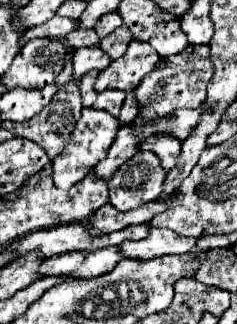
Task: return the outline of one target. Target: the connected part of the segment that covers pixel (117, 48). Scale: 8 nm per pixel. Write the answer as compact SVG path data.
M119 27L119 29L115 29L111 35L107 35L103 41L99 41L99 47L103 49L103 51L107 51L107 55L111 57L111 59L119 59L123 53L125 53L125 49L127 49L127 43L131 41L133 37L131 37L131 33L127 31L127 27Z

